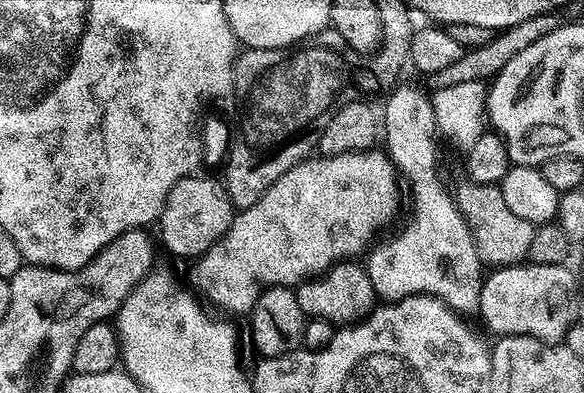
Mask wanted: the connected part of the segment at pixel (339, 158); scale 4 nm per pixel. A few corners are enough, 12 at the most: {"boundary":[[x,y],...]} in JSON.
{"boundary":[[384,149],[310,156],[196,259],[248,315],[364,255],[393,222]]}

